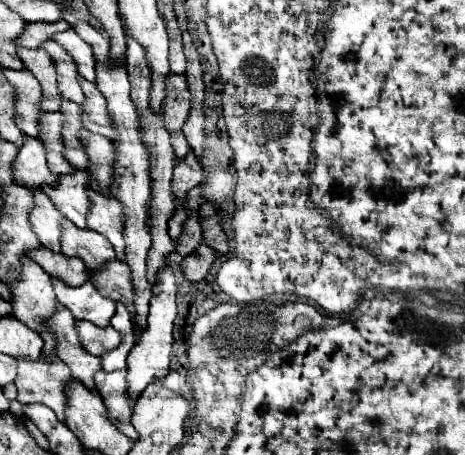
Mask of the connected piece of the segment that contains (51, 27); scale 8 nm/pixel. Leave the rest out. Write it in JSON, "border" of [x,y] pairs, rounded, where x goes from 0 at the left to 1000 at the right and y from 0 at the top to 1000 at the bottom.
{"border":[[[138,42],[120,51],[60,51],[60,59],[52,59],[52,77],[43,77],[43,103],[82,108],[116,73],[129,73],[142,64],[151,64],[151,55]]]}

